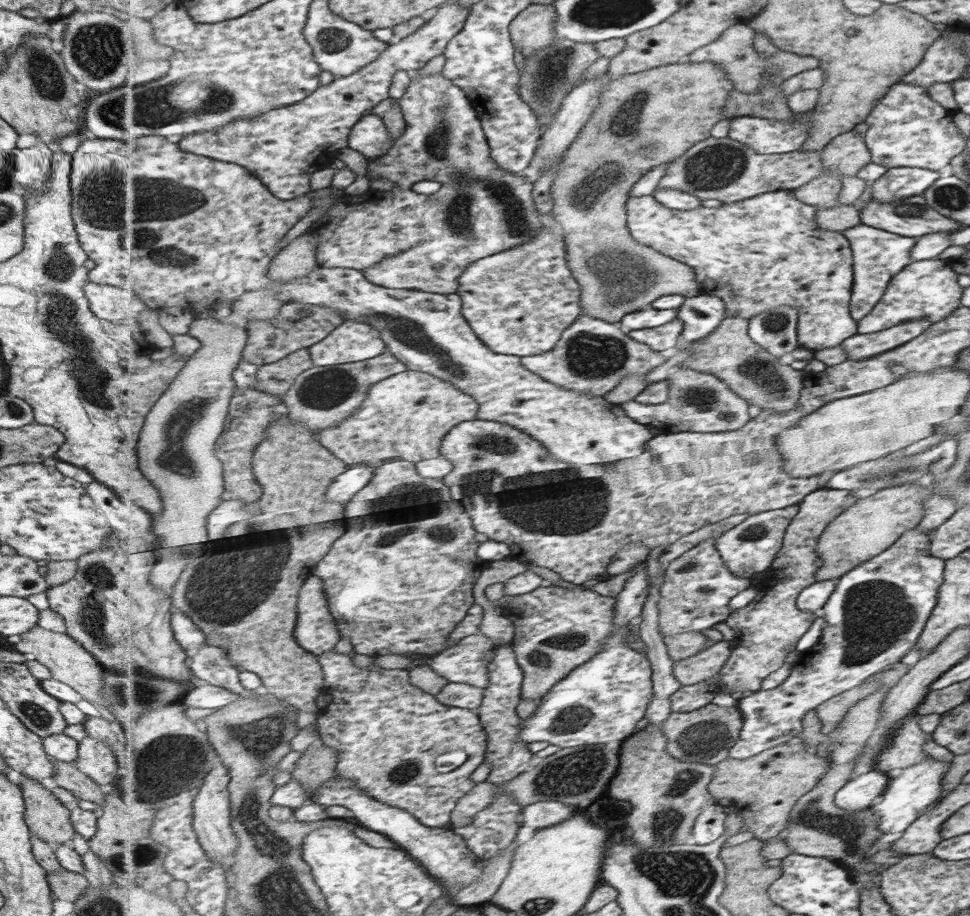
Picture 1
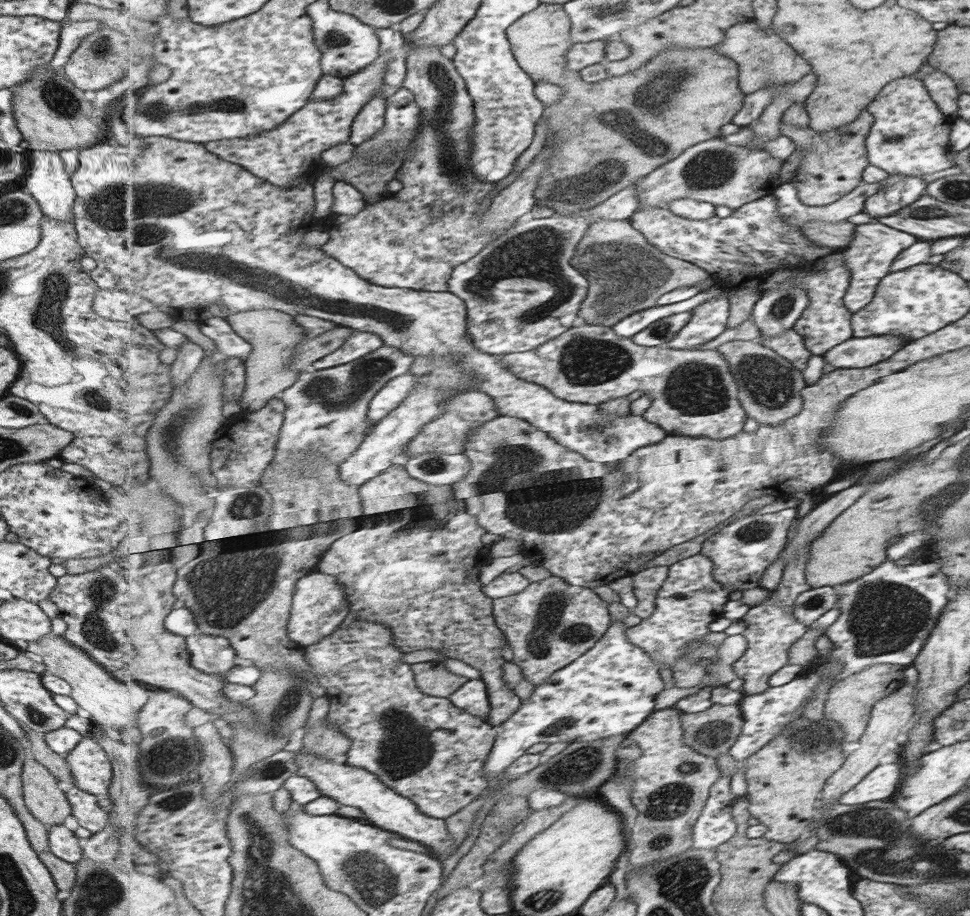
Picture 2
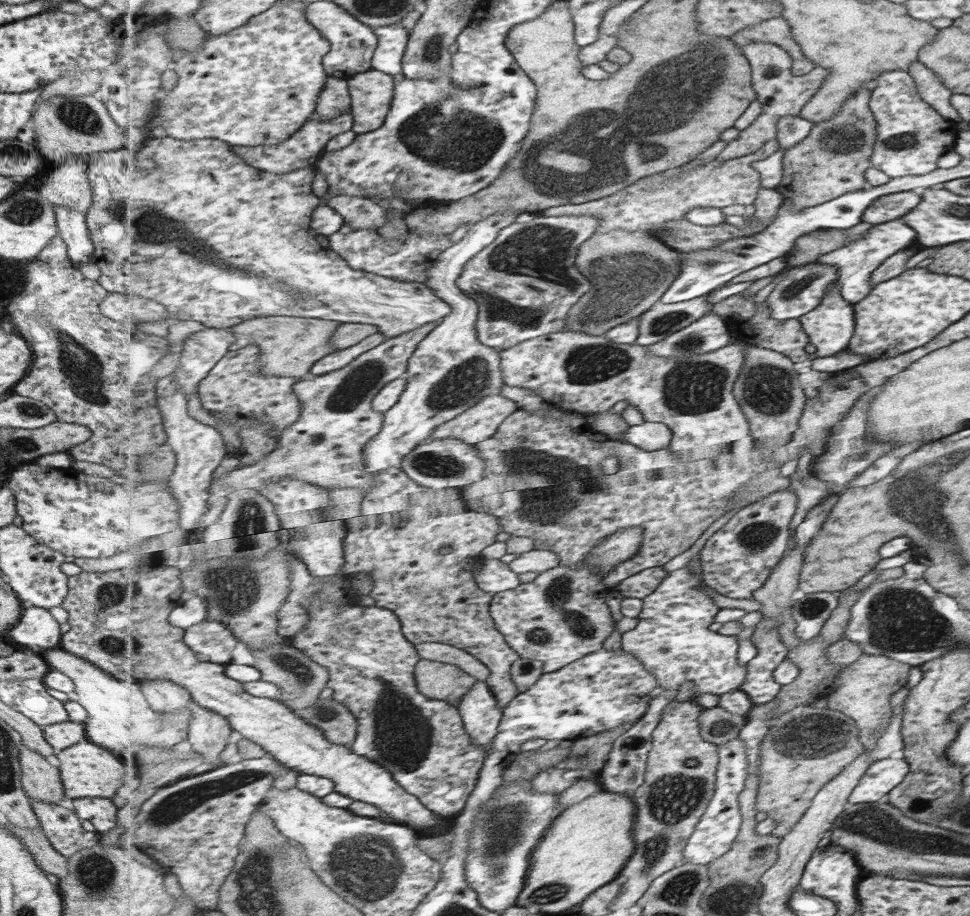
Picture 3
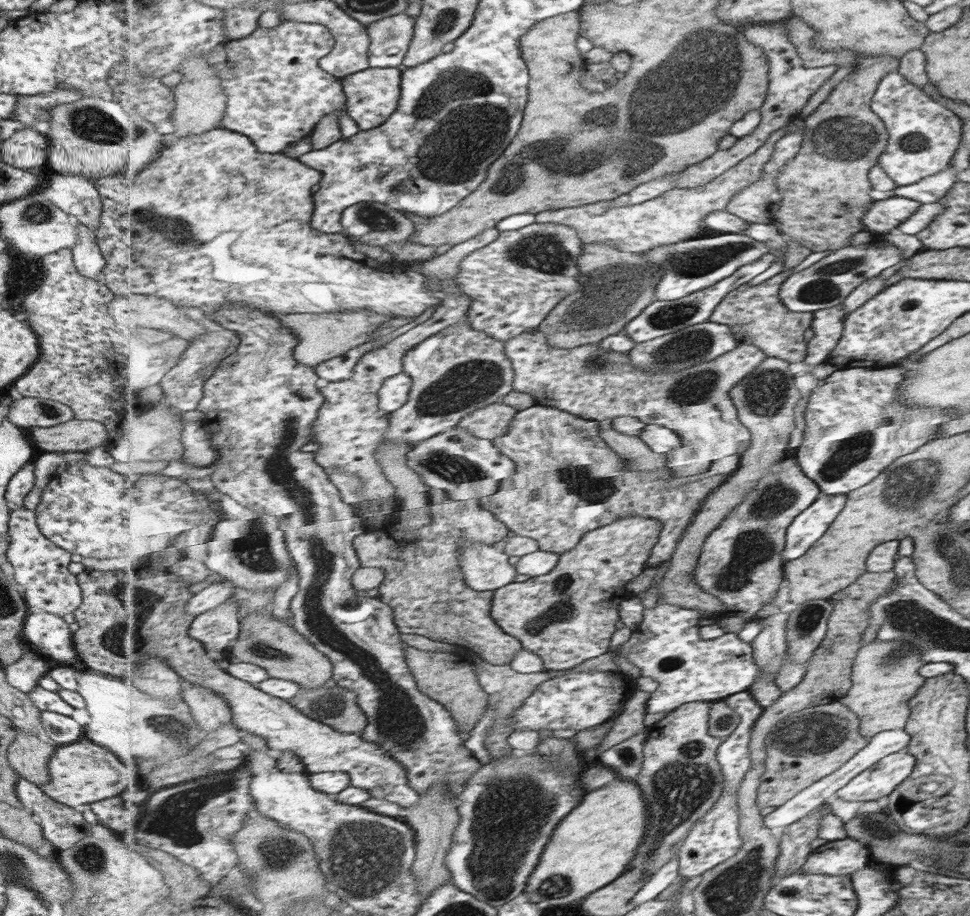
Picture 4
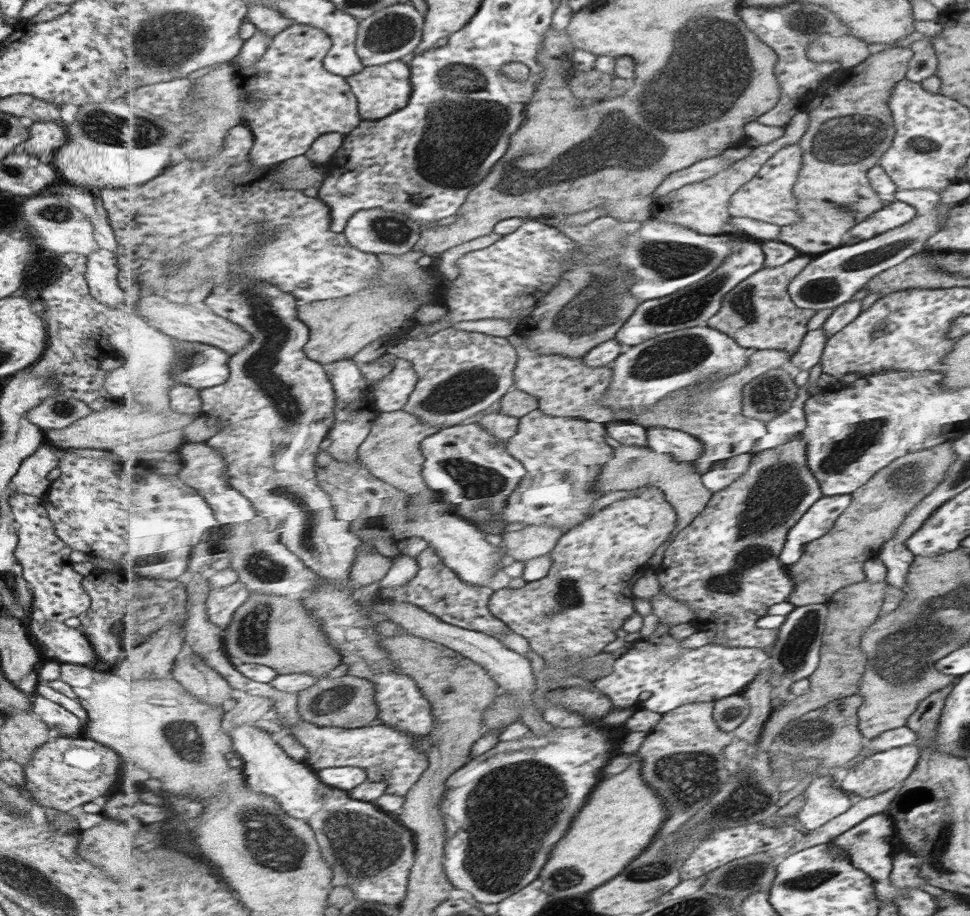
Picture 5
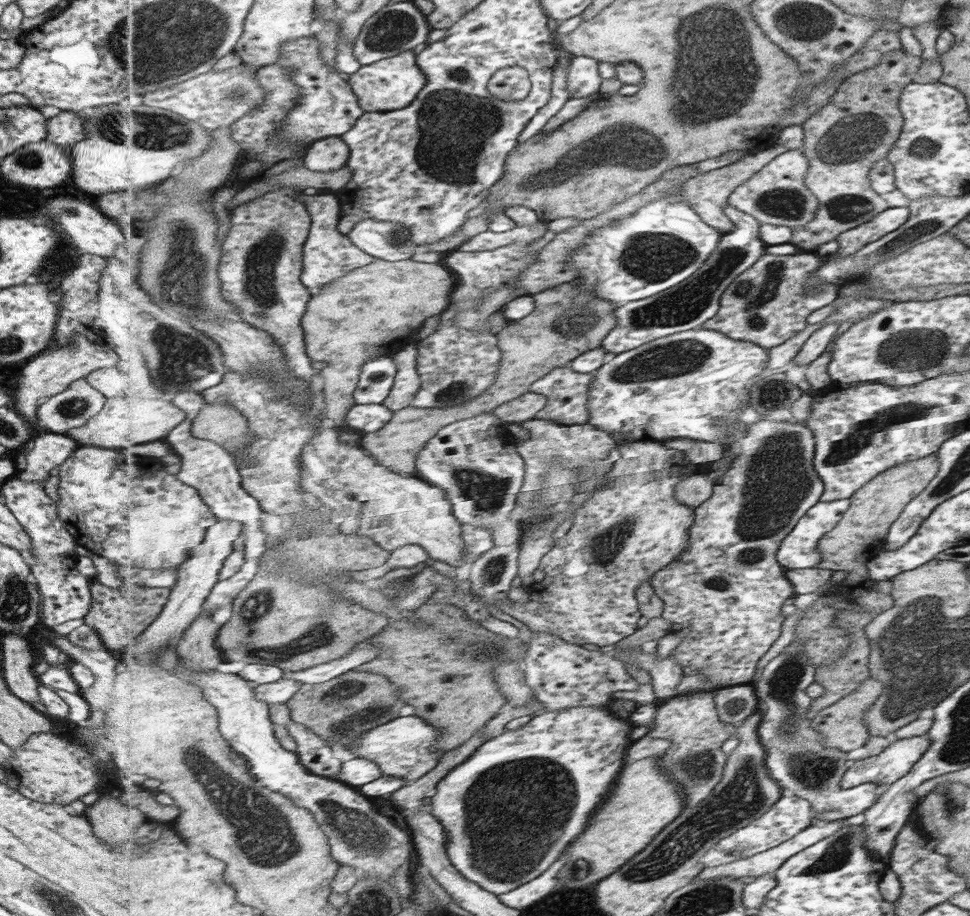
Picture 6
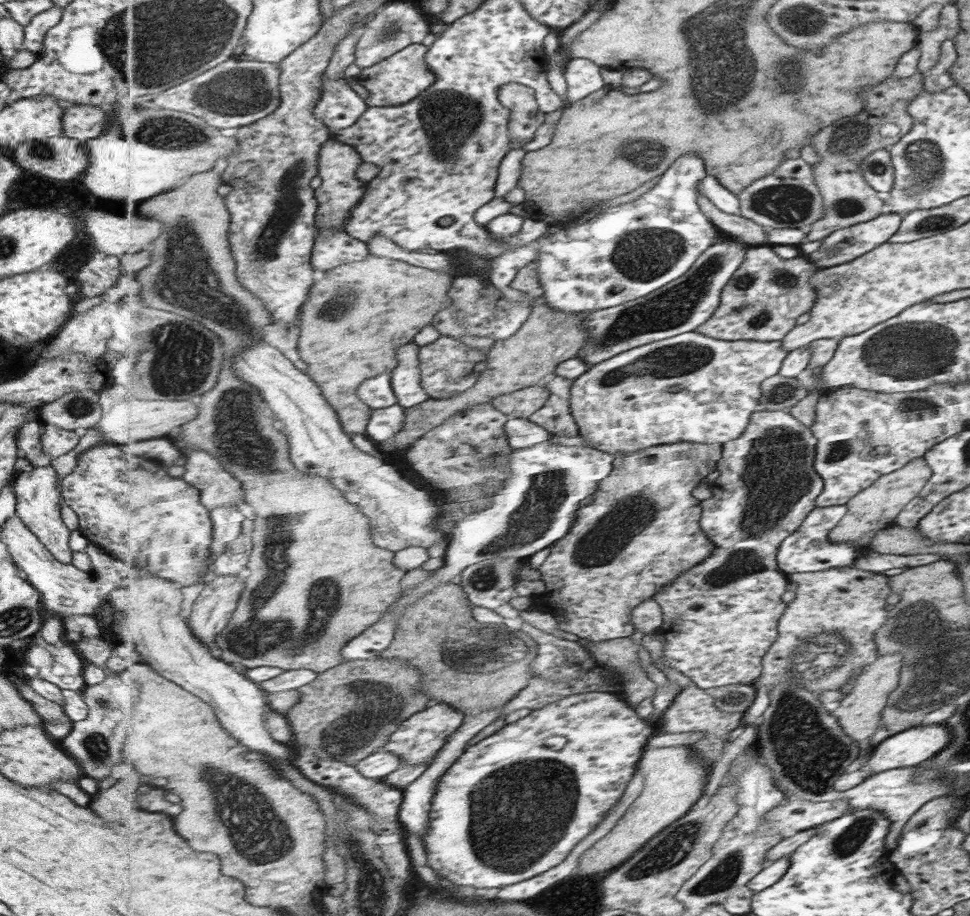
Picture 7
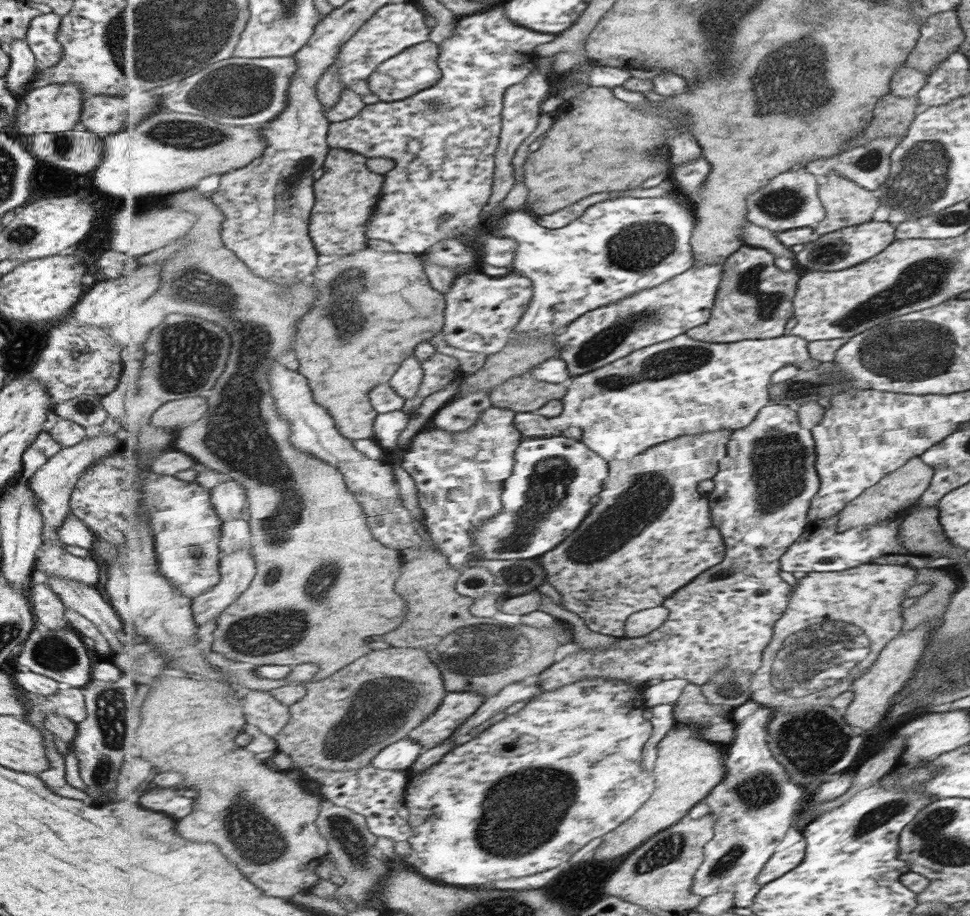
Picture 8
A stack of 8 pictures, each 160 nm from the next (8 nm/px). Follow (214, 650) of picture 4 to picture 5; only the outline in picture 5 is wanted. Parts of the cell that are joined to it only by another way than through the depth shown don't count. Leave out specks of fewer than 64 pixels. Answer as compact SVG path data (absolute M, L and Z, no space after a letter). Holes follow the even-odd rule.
M243 582L231 587L213 587L206 602L208 620L224 632L233 622L235 612L247 602L250 593Z

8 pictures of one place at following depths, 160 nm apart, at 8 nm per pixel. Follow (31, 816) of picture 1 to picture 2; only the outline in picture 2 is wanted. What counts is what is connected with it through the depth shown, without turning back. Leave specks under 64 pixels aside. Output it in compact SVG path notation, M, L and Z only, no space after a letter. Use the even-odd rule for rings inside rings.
M29 760L22 763L21 788L22 799L26 809L47 828L62 824L63 819L71 814L69 803L64 793L57 788L57 779L40 762Z

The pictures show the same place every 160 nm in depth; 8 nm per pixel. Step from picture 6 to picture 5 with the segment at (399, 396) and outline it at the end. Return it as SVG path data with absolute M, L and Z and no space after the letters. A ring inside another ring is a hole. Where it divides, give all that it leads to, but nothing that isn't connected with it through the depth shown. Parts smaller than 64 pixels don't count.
M396 358L396 364L391 374L373 384L377 408L382 413L404 409L411 393L416 389L419 379L410 360Z

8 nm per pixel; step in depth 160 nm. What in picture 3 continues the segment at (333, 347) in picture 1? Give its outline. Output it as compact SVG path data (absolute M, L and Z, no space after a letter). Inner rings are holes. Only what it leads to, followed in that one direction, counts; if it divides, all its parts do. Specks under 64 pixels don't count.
M379 332L357 344L354 344L353 346L350 346L349 348L336 350L333 354L328 354L319 362L316 362L310 376L321 376L322 374L341 370L347 365L352 364L356 358L365 354L365 352L369 352L372 348L382 345L387 339L388 336L386 334Z

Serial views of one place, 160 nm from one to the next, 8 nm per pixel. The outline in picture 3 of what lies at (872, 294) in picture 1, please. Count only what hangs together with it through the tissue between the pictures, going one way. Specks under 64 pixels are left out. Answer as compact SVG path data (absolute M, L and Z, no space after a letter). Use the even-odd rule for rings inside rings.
M901 219L883 222L883 224L873 224L865 232L863 237L851 245L839 247L831 252L825 253L823 262L826 265L833 265L838 270L837 285L840 295L855 306L871 290L868 278L871 277L873 270L877 268L887 257L891 257L895 252L907 248L915 240L915 232L906 225Z

